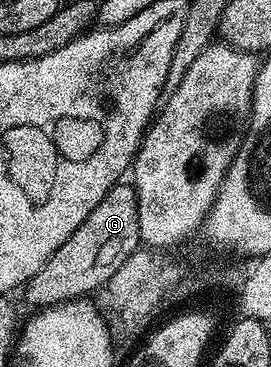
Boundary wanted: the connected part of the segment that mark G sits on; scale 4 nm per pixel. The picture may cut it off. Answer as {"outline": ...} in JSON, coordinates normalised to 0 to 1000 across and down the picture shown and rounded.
{"outline":[[[446,496],[402,518],[347,572],[332,572],[303,616],[288,616],[288,627],[273,627],[273,638],[258,638],[240,665],[155,725],[155,736],[118,752],[85,787],[89,807],[133,845],[336,809],[336,796],[365,798],[406,757],[435,747],[435,725],[491,698],[520,665],[502,515],[483,499]]]}

